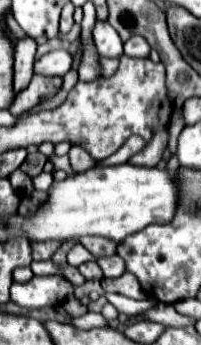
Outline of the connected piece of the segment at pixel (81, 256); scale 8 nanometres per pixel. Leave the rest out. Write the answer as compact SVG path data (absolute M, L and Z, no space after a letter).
M75 244L67 254L67 262L71 266L81 266L83 262L89 262L89 260L95 260L95 256L91 256L81 244Z

